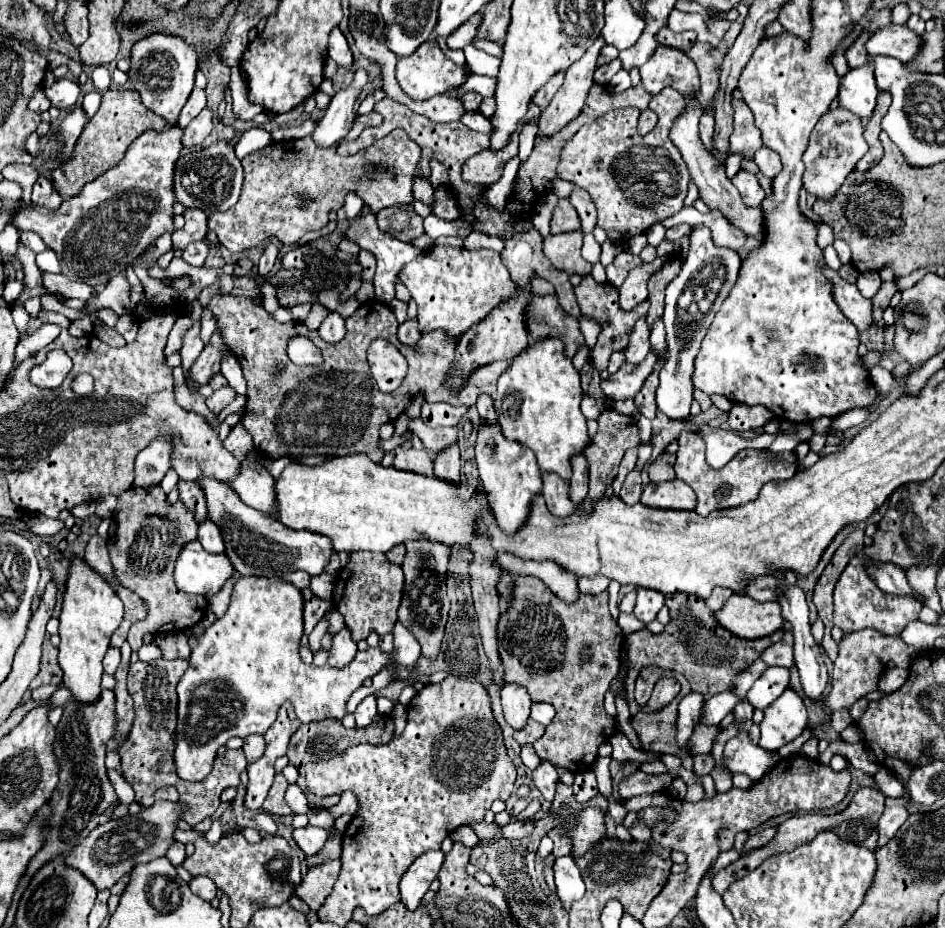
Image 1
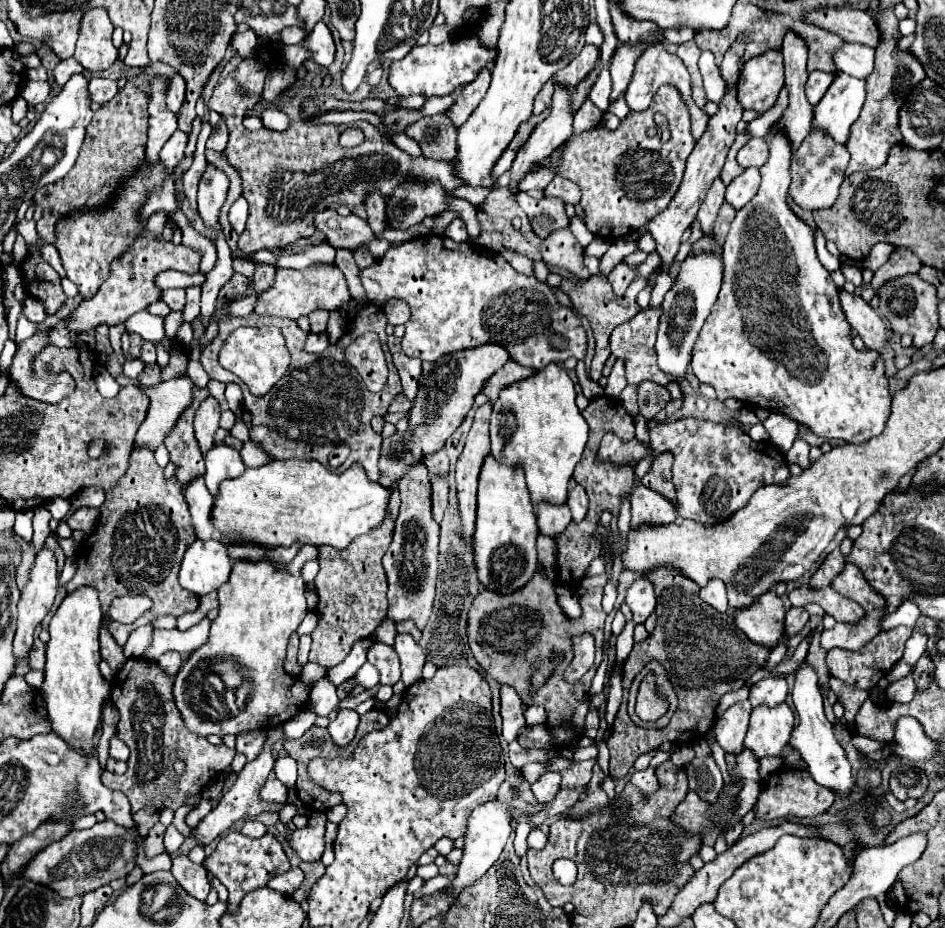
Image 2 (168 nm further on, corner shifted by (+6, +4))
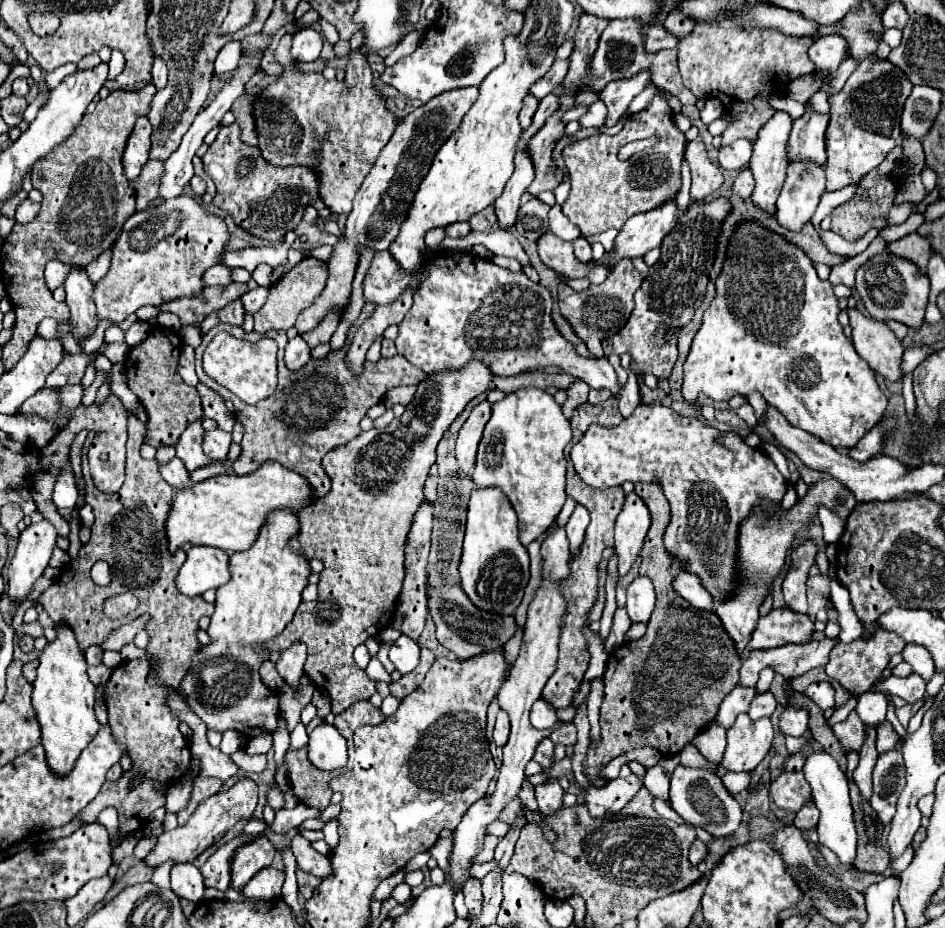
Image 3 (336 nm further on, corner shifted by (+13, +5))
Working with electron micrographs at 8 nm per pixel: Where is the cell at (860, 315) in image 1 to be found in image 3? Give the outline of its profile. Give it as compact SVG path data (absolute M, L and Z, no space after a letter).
M846 308L846 312L856 352L886 380L900 380L900 360L904 352L902 342L898 342L894 332L884 322L878 322L856 308Z

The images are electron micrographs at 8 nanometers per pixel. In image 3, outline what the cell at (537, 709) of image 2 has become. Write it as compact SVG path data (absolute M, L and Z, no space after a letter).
M540 698L534 706L532 706L532 712L530 712L530 722L534 728L552 728L556 722L558 722L558 716L556 716L556 708L546 702L544 698Z

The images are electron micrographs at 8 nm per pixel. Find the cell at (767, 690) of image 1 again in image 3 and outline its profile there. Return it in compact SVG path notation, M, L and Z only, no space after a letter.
M768 690L768 692L762 692L762 694L756 694L750 702L750 718L752 720L758 720L758 718L764 718L764 716L770 716L772 712L776 710L776 698L774 694Z

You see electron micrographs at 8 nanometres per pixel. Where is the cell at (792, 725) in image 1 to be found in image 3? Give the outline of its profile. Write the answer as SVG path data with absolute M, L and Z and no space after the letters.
M740 714L728 730L728 746L720 764L732 772L754 770L772 748L772 738L774 726L770 718L752 720L748 714Z

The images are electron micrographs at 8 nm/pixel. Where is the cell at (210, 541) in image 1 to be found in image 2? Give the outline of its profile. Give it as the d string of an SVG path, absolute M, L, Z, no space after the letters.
M201 477L191 479L185 485L185 501L187 501L189 511L193 515L193 523L197 527L197 537L201 541L211 539L211 535L215 531L213 521L209 519L209 511L213 507L213 495L209 493L209 489L205 487L205 483L203 483Z

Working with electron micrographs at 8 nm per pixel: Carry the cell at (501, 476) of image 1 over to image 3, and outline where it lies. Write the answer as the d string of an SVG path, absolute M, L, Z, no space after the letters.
M496 486L472 490L460 560L460 578L462 588L478 608L500 614L516 612L524 586L530 580L530 556L518 538L518 516L514 514L506 494L502 494Z

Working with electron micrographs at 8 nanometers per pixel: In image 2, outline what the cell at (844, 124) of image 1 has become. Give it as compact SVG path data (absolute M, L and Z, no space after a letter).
M811 131L811 135L793 153L789 197L807 211L833 207L839 195L839 187L843 183L843 171L847 163L849 163L849 153L845 151L845 145L837 145L833 143L833 139L825 139L821 131Z

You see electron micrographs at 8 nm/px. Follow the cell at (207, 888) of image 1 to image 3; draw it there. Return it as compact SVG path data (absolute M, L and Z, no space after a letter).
M190 862L174 864L170 876L172 876L172 890L174 890L180 898L192 900L192 902L202 900L204 882L202 882L200 870L198 870L194 864L190 864Z

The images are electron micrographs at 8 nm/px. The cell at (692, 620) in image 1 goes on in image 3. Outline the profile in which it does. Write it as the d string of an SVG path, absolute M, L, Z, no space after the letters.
M638 482L634 492L646 502L652 514L652 526L646 536L644 548L640 552L642 556L640 574L648 576L654 582L656 606L654 606L654 614L650 616L648 632L644 634L644 638L636 642L626 642L610 654L610 660L604 672L604 702L600 708L602 740L598 746L588 748L588 756L584 760L586 774L590 776L590 782L596 786L606 784L604 780L598 778L598 770L606 762L610 762L616 756L626 754L628 750L654 746L662 754L678 754L706 724L714 720L720 702L738 684L738 672L744 662L744 656L738 654L734 640L726 634L722 620L718 618L716 612L698 610L690 606L684 598L678 598L678 594L674 594L672 582L678 574L686 572L686 568L680 560L672 558L664 546L664 532L666 532L666 526L670 524L670 506L666 502L666 496L662 494L662 486L658 486L658 482Z

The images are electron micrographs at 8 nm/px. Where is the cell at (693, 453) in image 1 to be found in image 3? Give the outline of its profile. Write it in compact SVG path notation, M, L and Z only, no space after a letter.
M640 404L630 418L626 418L616 428L590 426L584 438L574 444L570 452L572 464L580 478L592 488L612 488L622 482L650 482L660 480L664 496L672 508L672 522L666 530L666 548L672 556L680 558L686 564L688 572L694 572L702 578L702 584L714 594L716 600L724 600L730 592L734 592L732 580L734 574L734 558L736 558L736 536L738 524L742 518L752 514L752 506L762 498L764 502L780 502L786 492L786 480L778 472L776 464L760 450L752 448L744 442L738 432L720 432L698 418L680 416L668 406L662 404Z

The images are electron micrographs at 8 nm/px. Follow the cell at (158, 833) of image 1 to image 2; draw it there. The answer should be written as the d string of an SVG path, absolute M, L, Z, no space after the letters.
M113 821L95 823L85 831L71 831L61 841L51 843L43 851L39 851L21 871L23 881L33 881L53 889L59 897L75 897L85 895L101 885L111 883L113 879L127 877L135 865L137 853L137 833L125 831L125 827L117 827Z

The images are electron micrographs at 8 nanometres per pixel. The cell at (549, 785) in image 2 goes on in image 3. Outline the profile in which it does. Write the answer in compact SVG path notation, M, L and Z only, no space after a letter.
M556 780L538 784L536 786L536 802L538 802L542 816L554 816L562 808L562 796L564 796L564 790Z

